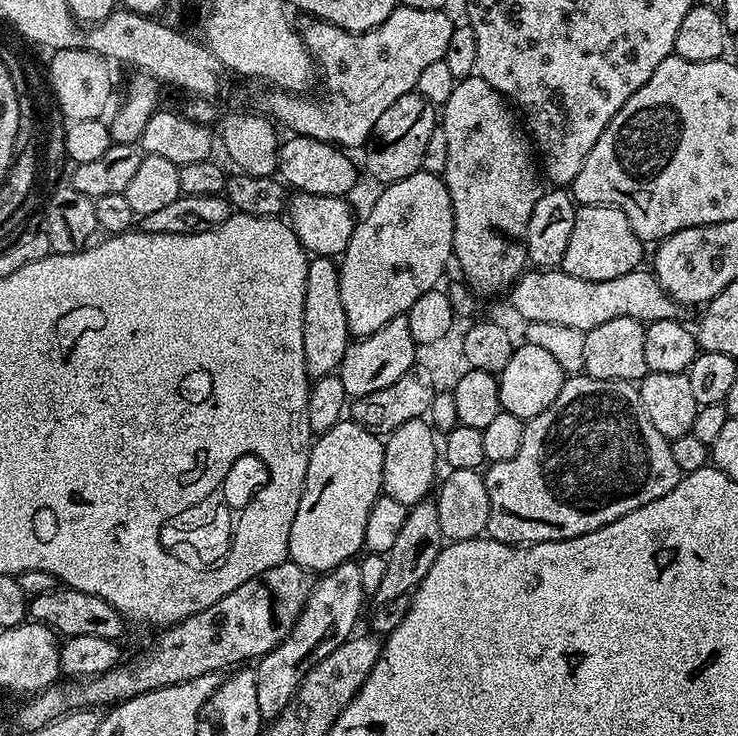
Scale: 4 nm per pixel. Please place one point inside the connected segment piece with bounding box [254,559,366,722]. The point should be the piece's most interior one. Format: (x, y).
(329, 618)

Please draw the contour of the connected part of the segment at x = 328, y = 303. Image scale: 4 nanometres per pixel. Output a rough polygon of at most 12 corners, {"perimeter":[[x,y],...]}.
{"perimeter":[[313,257],[303,300],[309,379],[333,375],[351,332],[339,269]]}

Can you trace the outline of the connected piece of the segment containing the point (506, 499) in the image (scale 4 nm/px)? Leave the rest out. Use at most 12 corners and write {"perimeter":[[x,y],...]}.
{"perimeter":[[572,374],[488,464],[487,535],[578,538],[670,494],[627,380]]}

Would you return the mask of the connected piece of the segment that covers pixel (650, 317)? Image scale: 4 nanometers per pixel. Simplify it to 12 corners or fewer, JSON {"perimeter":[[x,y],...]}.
{"perimeter":[[528,270],[512,285],[524,322],[584,333],[682,312],[648,270],[594,282]]}

